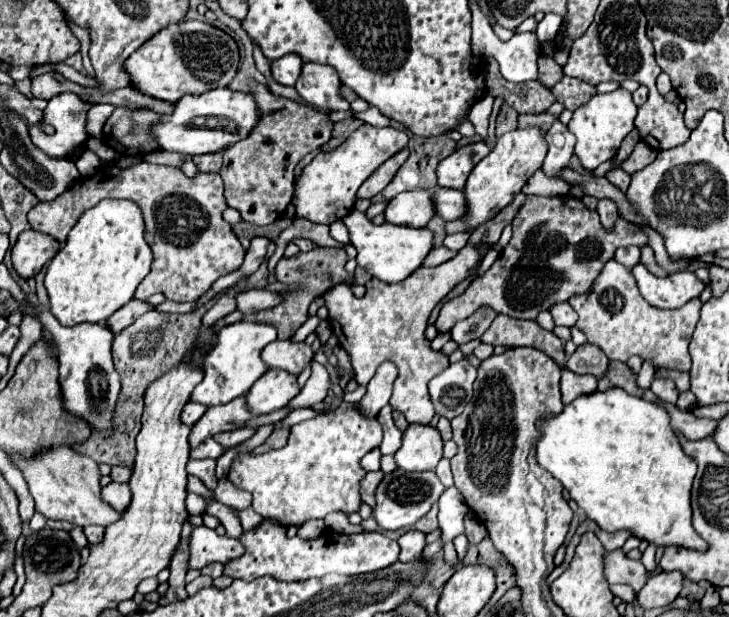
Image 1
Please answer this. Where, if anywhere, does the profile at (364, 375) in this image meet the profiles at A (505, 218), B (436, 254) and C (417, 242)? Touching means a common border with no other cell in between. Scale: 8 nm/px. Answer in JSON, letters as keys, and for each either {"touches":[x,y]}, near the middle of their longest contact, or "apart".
{"A":{"touches":[475,244]},"B":{"touches":[439,263]},"C":{"touches":[397,281]}}

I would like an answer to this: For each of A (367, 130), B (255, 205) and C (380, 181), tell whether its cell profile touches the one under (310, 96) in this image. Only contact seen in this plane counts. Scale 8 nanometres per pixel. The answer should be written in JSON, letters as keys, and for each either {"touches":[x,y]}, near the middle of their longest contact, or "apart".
{"A":"apart","B":{"touches":[316,106]},"C":"apart"}

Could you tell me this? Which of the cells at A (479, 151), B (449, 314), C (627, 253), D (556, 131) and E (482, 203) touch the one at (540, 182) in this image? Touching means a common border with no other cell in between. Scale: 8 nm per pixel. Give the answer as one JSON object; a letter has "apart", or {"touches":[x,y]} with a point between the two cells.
{"A":"apart","B":{"touches":[549,196]},"C":"apart","D":{"touches":[548,175]},"E":{"touches":[528,179]}}

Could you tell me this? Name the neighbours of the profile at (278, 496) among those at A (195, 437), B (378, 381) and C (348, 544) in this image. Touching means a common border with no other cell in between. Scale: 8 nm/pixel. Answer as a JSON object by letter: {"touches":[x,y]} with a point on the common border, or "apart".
{"A":"apart","B":{"touches":[362,414]},"C":{"touches":[277,520]}}

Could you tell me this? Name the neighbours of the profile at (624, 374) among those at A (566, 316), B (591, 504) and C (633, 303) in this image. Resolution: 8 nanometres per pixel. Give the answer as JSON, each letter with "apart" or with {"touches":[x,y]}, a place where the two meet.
{"A":"apart","B":{"touches":[622,389]},"C":{"touches":[618,361]}}

